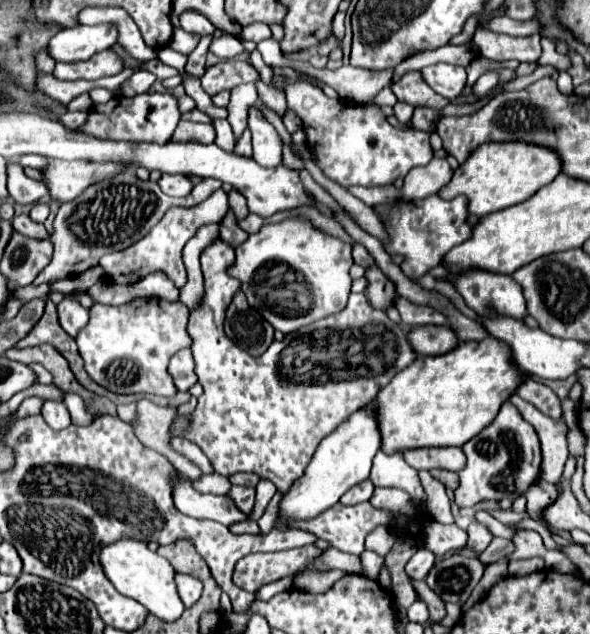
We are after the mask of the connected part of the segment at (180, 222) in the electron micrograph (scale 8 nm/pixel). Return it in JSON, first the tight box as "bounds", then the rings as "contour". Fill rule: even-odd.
{"bounds":[99,190,229,288],"contour":[[[223,190],[213,192],[205,202],[201,202],[195,208],[171,208],[171,210],[165,212],[165,216],[161,218],[161,222],[157,222],[157,226],[153,226],[153,230],[145,238],[141,238],[139,242],[135,242],[133,246],[125,248],[121,252],[113,252],[113,254],[103,256],[101,262],[99,262],[99,266],[105,270],[107,278],[113,284],[131,284],[133,280],[141,280],[147,274],[163,272],[177,288],[181,288],[187,282],[185,266],[183,266],[183,260],[181,260],[183,246],[189,242],[189,238],[203,224],[221,222],[221,218],[225,218],[227,210],[229,210],[227,208],[227,194]]]}

